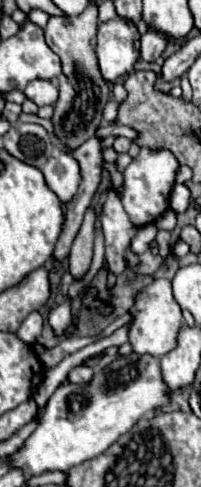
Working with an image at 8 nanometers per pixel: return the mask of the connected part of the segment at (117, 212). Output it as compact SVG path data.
M115 191L107 193L107 201L101 207L99 221L105 233L105 255L109 263L109 271L115 275L121 275L125 271L123 255L131 241L131 237L139 231L123 211L121 199Z

